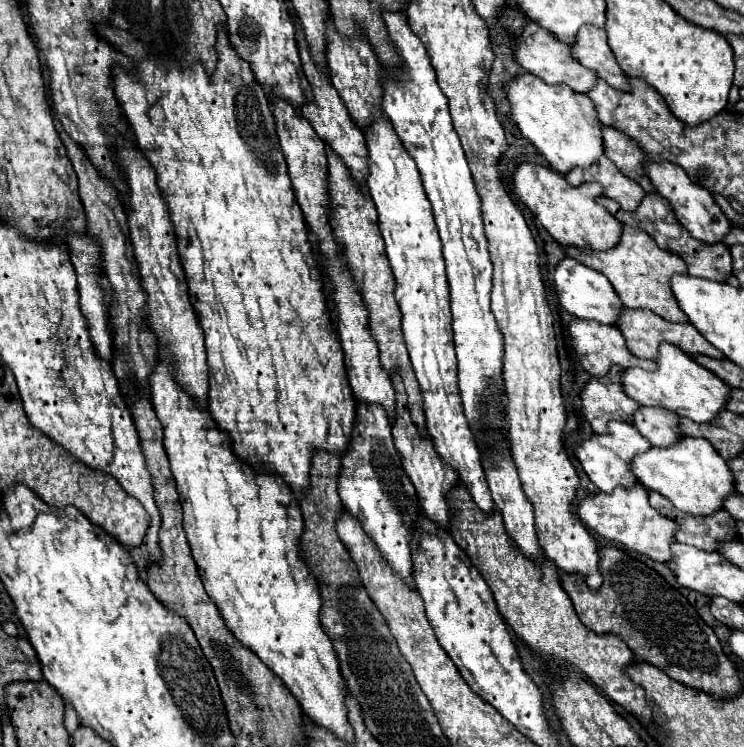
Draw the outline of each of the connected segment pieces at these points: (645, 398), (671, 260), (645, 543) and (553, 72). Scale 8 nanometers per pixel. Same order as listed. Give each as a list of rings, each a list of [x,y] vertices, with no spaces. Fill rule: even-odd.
[[[660,343],[656,357],[656,371],[644,371],[640,367],[628,367],[622,371],[622,387],[628,397],[640,405],[654,405],[668,409],[680,417],[688,417],[696,423],[714,421],[716,413],[724,409],[724,397],[728,397],[728,385],[720,381],[712,371],[694,363],[686,353],[682,353],[672,343]]]
[[[622,223],[622,235],[618,245],[614,245],[612,249],[606,251],[592,251],[592,255],[586,255],[586,251],[578,249],[578,247],[564,247],[566,255],[604,273],[608,277],[608,281],[612,283],[614,291],[618,293],[620,301],[624,303],[624,307],[630,309],[650,309],[656,315],[668,319],[668,321],[676,321],[676,323],[686,323],[686,315],[680,311],[672,291],[670,291],[670,277],[674,273],[686,273],[686,265],[682,261],[682,257],[678,255],[670,255],[668,251],[662,251],[656,241],[638,227],[630,227],[626,223]]]
[[[636,483],[630,489],[616,487],[612,493],[600,491],[600,493],[588,495],[576,505],[576,515],[586,527],[596,531],[600,537],[606,537],[608,541],[614,541],[614,545],[618,547],[624,545],[656,561],[668,561],[670,557],[670,543],[674,541],[676,523],[660,515],[654,507],[650,507],[648,493],[642,483]]]
[[[528,21],[524,31],[512,39],[512,53],[516,63],[520,63],[524,71],[544,79],[546,83],[566,83],[576,93],[586,93],[588,89],[592,89],[592,83],[596,83],[596,73],[586,67],[580,67],[580,63],[570,57],[570,45],[558,41],[556,37],[552,37],[552,33],[532,21]]]

